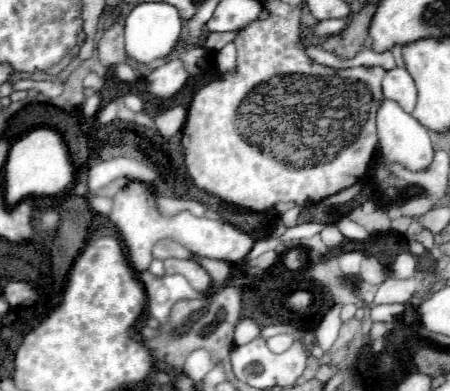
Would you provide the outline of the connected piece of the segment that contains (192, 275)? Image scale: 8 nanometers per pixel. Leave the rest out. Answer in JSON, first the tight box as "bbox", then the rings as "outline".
{"bbox":[166,260,212,292],"outline":[[[166,260],[166,274],[182,274],[192,288],[200,292],[208,292],[212,286],[212,280],[208,272],[196,262],[196,260]]]}

